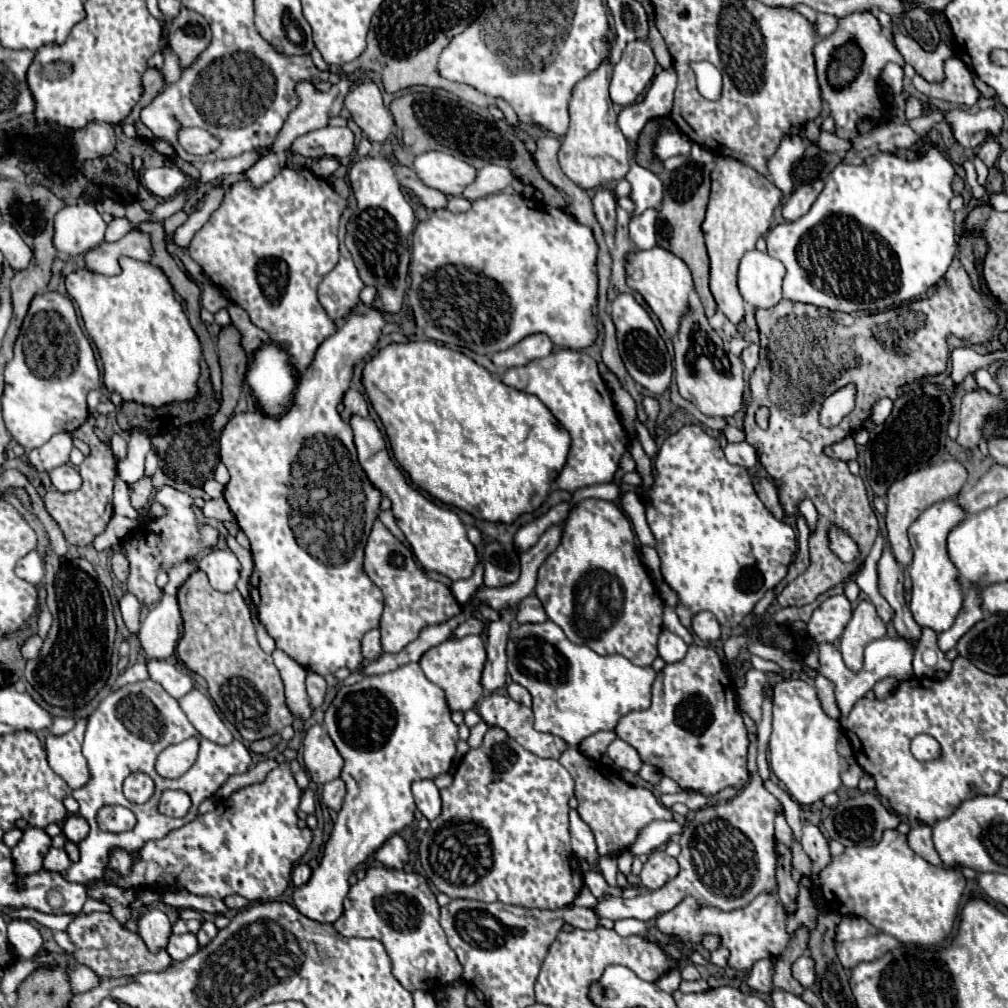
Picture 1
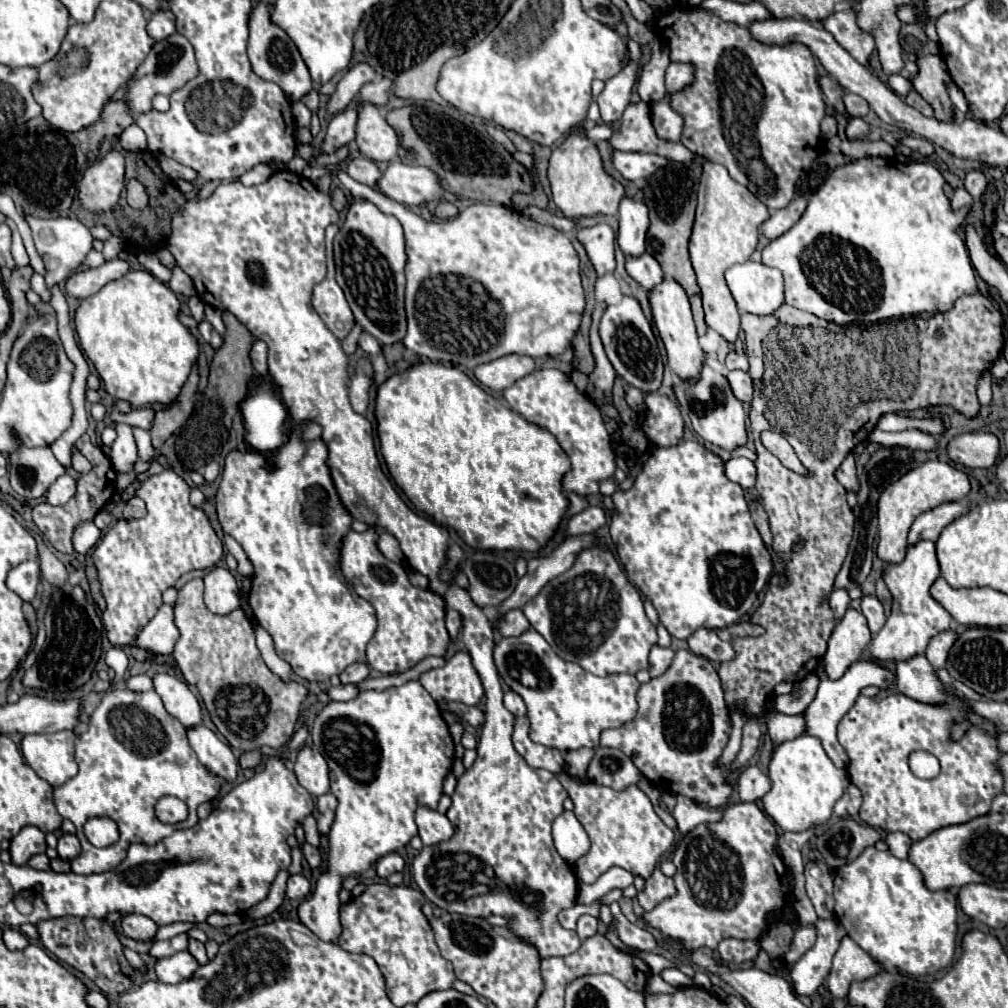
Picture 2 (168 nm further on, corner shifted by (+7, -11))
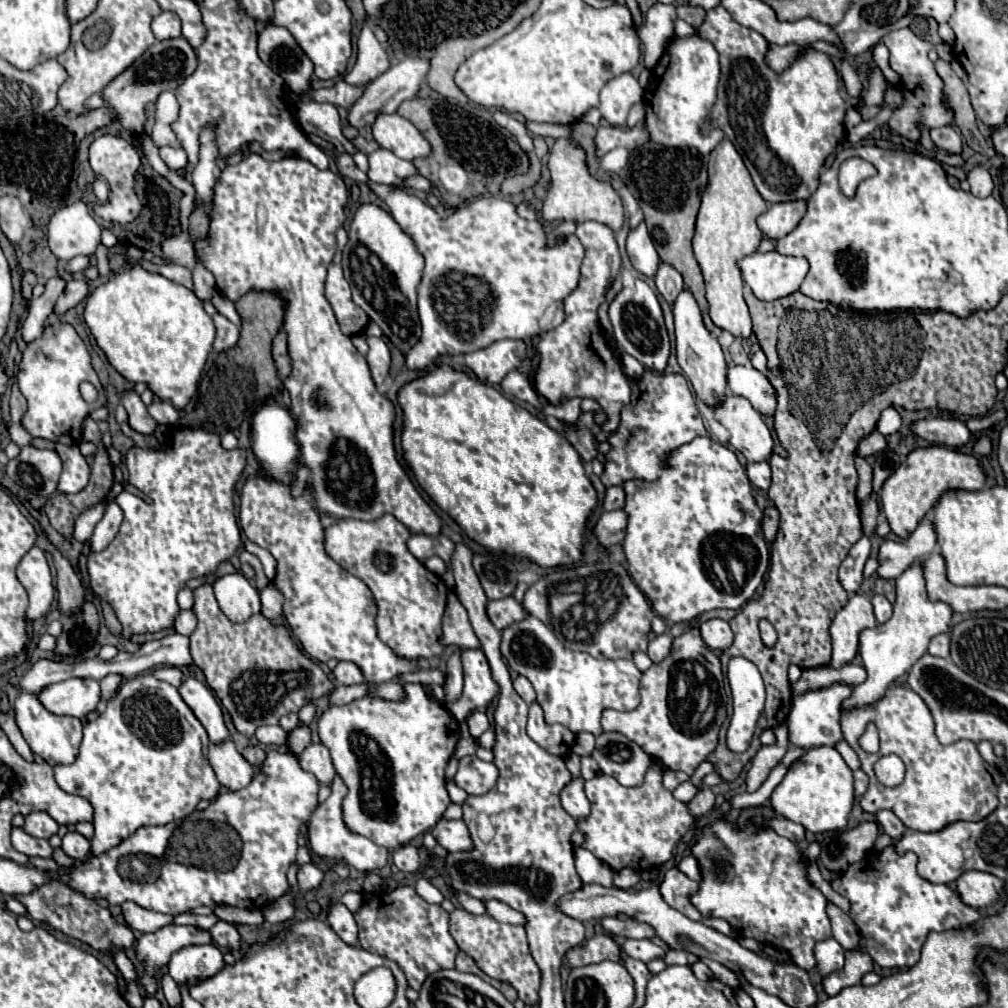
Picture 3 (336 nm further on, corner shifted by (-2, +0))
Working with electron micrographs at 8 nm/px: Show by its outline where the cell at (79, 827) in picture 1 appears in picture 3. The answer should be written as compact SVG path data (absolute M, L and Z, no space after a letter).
M68 832L62 838L62 850L74 860L84 860L90 856L90 842L78 832Z

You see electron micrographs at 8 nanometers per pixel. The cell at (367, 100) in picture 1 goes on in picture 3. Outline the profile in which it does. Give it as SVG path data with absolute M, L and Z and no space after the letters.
M398 114L378 116L372 124L372 134L382 148L394 152L398 158L414 160L432 154L432 146L424 134L410 120Z

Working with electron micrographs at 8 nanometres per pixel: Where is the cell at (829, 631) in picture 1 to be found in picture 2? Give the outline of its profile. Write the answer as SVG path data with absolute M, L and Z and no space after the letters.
M839 589L839 591L833 591L833 593L831 593L831 597L829 597L829 607L831 607L831 611L833 611L833 615L835 615L837 621L843 619L845 611L849 609L849 603L851 603L851 599L849 599L849 595L847 595L845 589Z

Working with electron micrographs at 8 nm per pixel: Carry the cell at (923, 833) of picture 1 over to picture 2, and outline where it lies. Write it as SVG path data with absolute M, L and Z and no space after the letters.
M889 833L887 843L889 843L889 851L897 859L907 859L909 857L909 849L911 849L913 841L905 833Z

